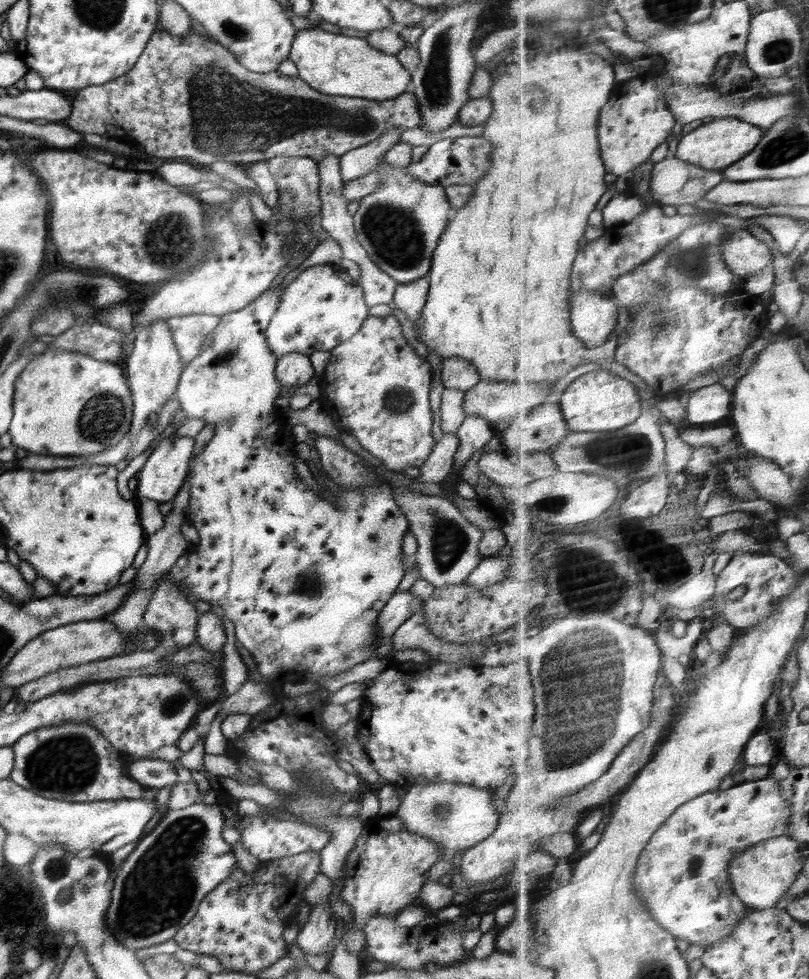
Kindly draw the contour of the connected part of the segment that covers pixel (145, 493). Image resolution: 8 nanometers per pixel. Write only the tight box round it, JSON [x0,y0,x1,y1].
[134,436,194,504]

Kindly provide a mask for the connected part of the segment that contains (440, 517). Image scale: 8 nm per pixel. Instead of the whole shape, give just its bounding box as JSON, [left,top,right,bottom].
[393,487,483,587]

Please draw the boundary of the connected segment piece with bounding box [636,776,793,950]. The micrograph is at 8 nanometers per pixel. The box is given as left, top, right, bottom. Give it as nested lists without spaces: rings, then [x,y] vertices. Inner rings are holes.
[[[771,776],[696,798],[654,834],[638,866],[636,891],[661,926],[706,950],[726,939],[752,910],[734,890],[730,861],[760,842],[788,834],[792,818],[781,782]]]

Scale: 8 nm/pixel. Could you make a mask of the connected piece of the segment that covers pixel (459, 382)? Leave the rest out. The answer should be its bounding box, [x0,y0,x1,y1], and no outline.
[439,355,481,391]

